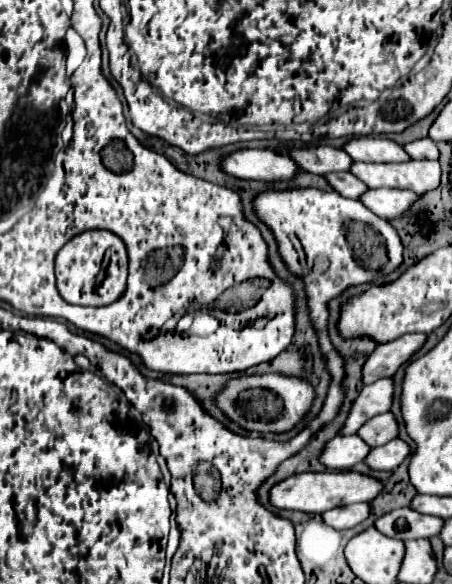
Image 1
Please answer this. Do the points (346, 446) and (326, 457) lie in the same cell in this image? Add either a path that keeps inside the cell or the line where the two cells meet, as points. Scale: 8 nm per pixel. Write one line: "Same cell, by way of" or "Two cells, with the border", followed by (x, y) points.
Same cell, by way of (336, 456)

